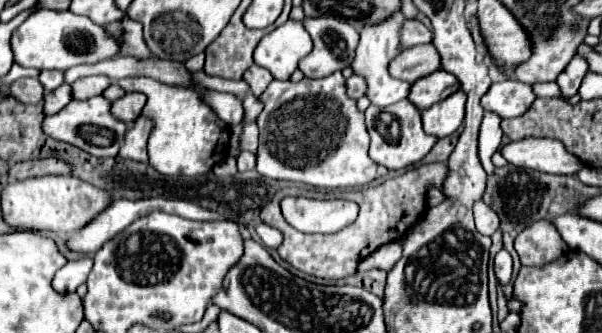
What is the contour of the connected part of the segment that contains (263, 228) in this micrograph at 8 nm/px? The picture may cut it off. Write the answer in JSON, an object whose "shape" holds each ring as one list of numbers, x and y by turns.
{"shape":[[255,224,255,232,259,234,259,238,263,240,263,244,267,246,267,248,277,248,279,246,279,242,283,240,281,236,279,236,279,230,275,230,275,228,271,228,271,226,267,226,267,224]]}

